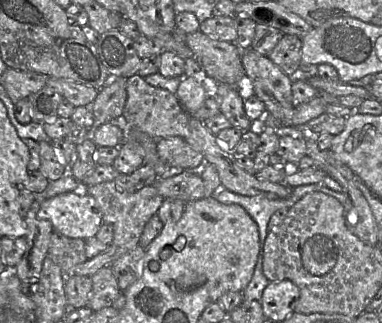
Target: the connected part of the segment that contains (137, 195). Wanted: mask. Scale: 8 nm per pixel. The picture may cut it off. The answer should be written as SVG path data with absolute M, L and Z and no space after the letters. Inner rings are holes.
M120 174L110 182L100 183L86 188L88 195L93 196L98 202L103 213L103 223L113 227L114 237L107 250L92 259L73 267L65 273L66 277L89 276L105 266L110 266L119 257L139 245L141 234L147 222L161 207L164 198L159 194L155 185L137 190L129 179L129 175Z

